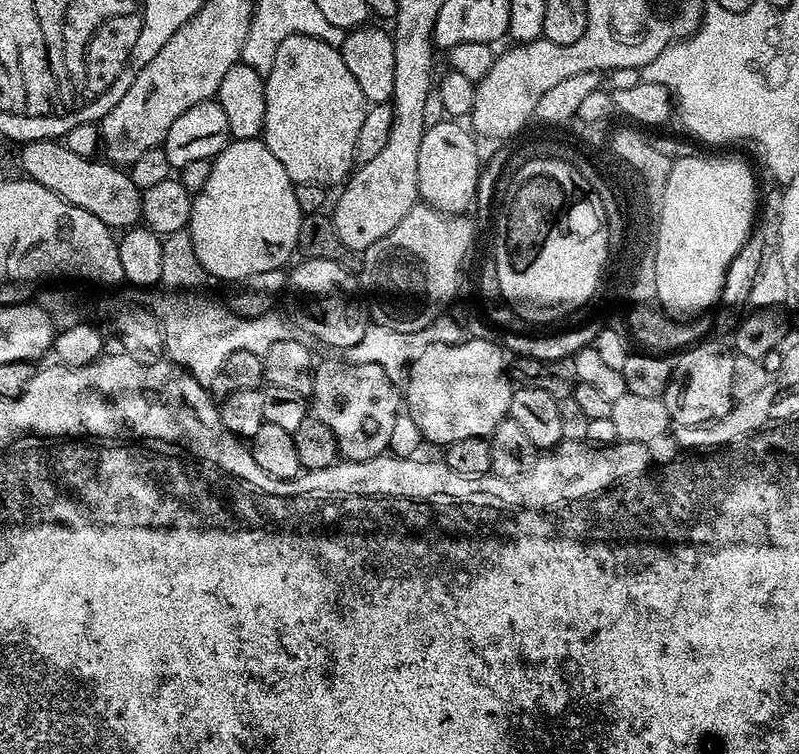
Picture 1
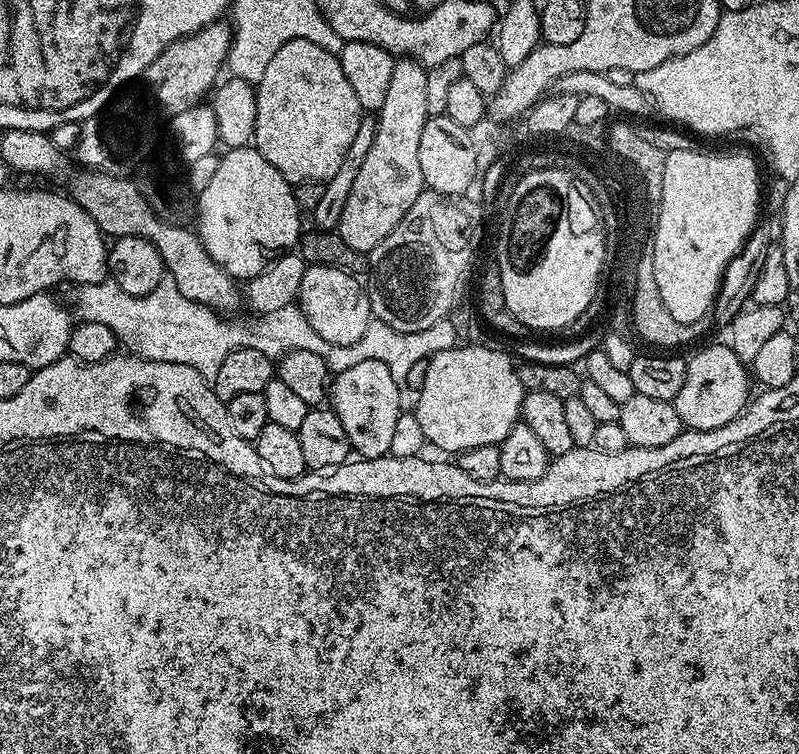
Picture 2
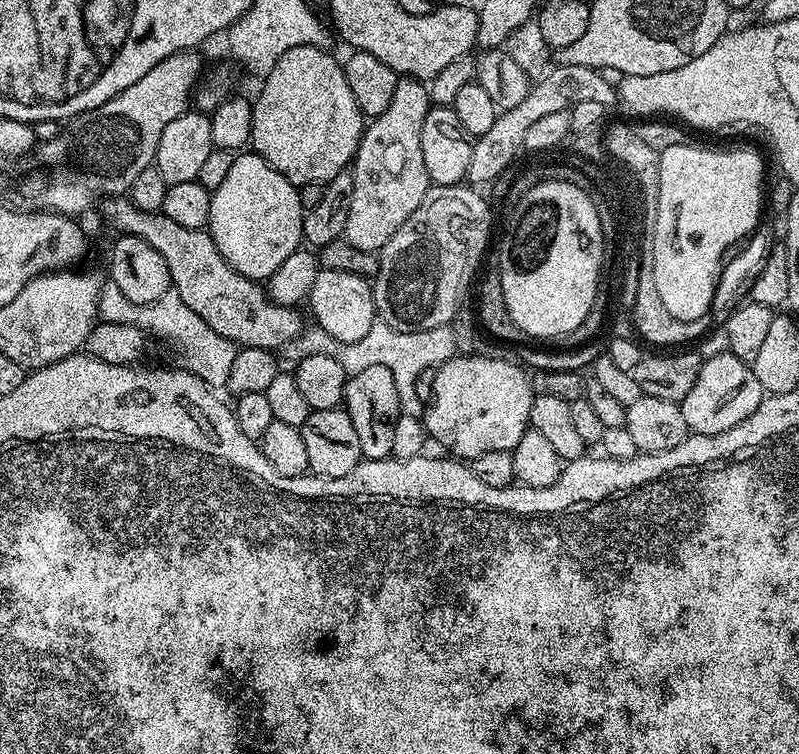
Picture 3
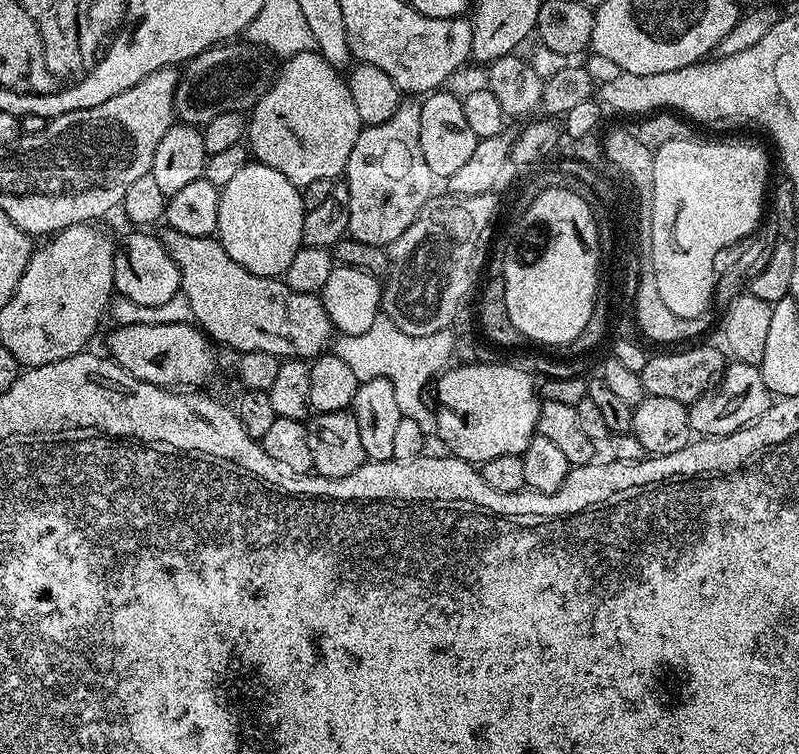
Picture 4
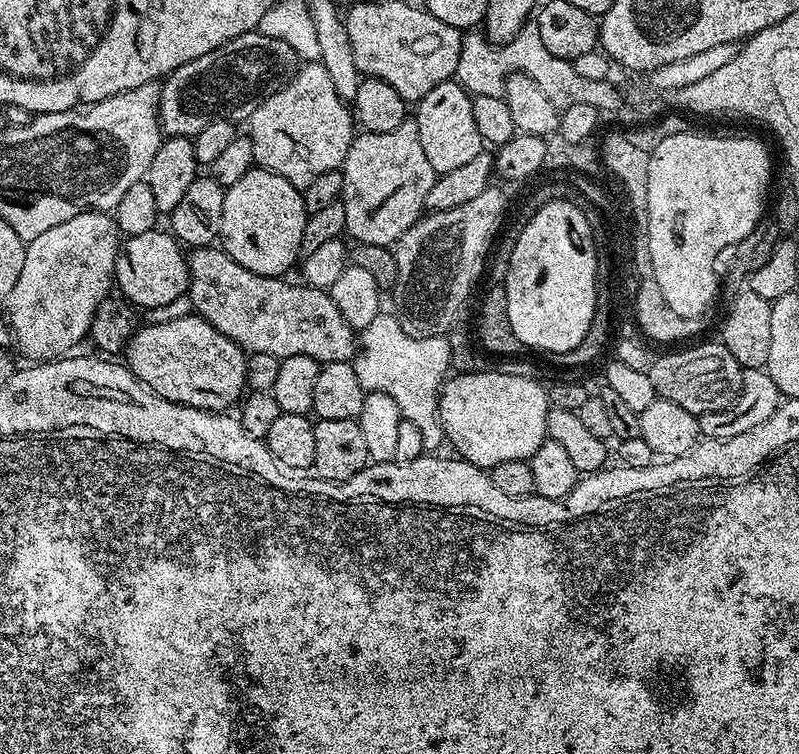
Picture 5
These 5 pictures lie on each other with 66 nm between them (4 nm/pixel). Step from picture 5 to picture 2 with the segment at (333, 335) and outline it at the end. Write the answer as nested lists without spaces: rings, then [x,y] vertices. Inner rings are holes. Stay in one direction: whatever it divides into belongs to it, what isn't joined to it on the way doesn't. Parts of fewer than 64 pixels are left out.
[[[80,170],[72,180],[70,195],[90,218],[100,227],[105,237],[137,236],[146,238],[162,254],[167,273],[174,278],[177,288],[190,300],[210,307],[219,314],[232,314],[242,308],[242,288],[202,246],[199,235],[191,227],[184,224],[174,224],[164,219],[157,212],[149,197],[138,190],[135,179],[122,176],[111,176],[95,170]]]

